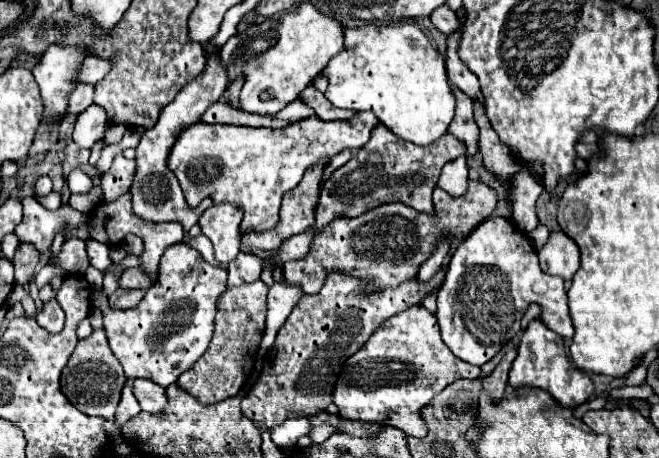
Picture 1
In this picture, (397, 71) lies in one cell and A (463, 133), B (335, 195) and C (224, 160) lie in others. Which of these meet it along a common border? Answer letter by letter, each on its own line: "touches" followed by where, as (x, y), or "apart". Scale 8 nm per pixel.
A: touches (454, 107)
B: touches (409, 140)
C: touches (372, 112)

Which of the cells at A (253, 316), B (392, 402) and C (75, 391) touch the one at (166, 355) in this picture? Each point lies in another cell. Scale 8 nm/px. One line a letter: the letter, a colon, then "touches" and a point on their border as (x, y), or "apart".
A: touches (211, 336)
B: apart
C: touches (114, 355)

